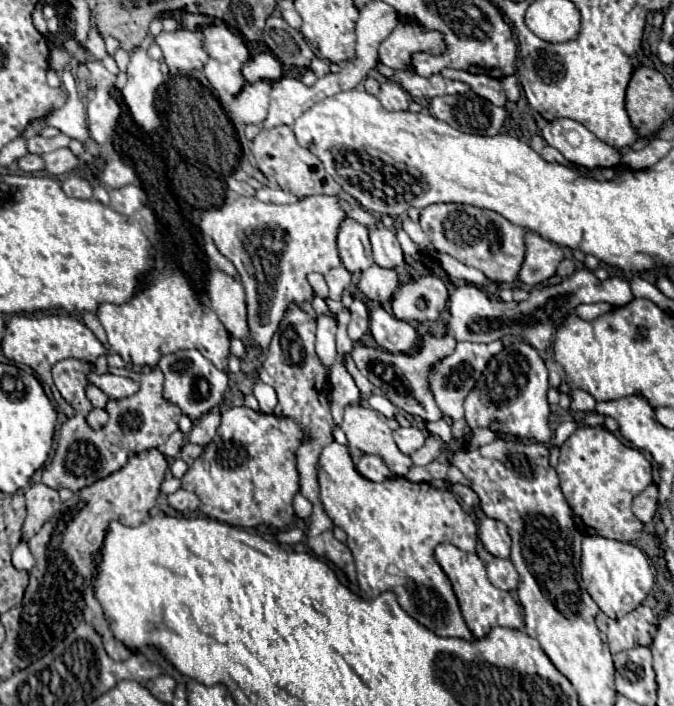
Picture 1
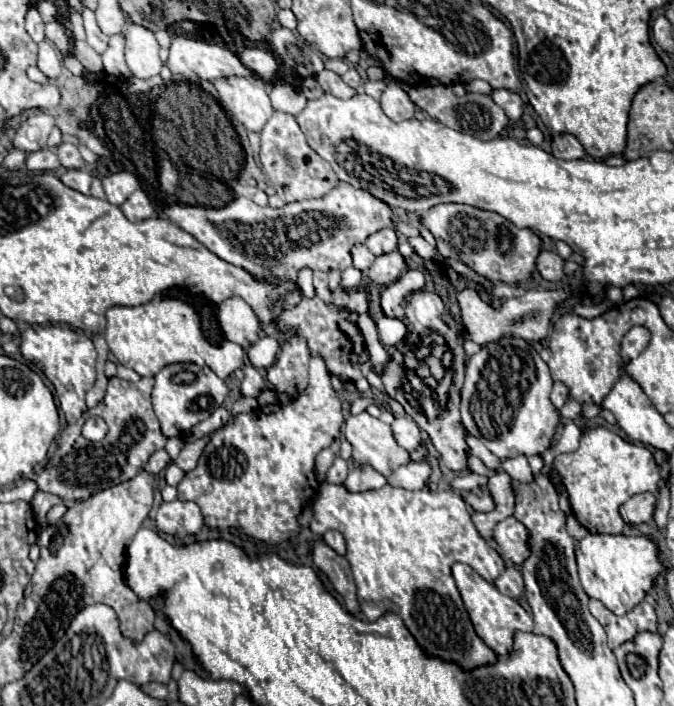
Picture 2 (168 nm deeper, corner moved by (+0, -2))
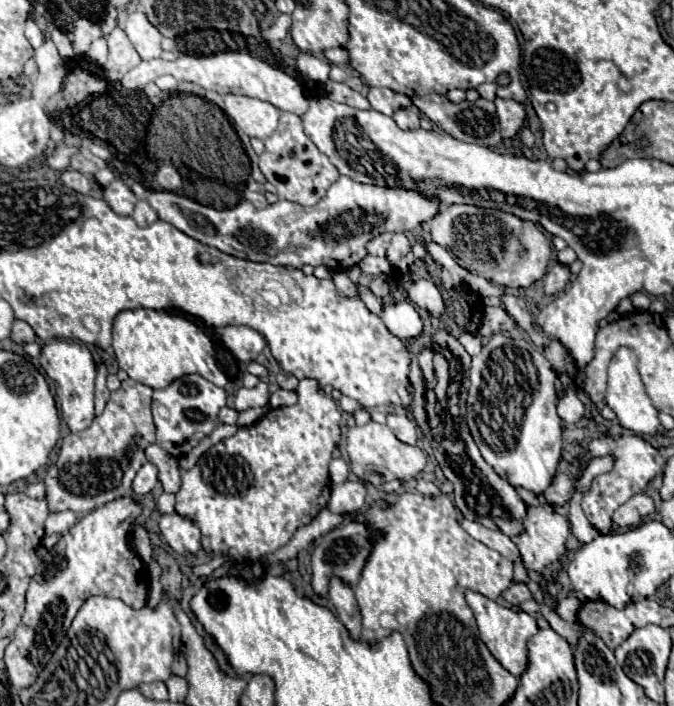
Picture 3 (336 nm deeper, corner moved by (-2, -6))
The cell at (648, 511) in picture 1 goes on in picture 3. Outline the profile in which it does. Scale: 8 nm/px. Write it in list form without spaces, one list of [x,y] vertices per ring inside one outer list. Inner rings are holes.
[[[640,493],[630,497],[624,505],[620,505],[614,511],[612,519],[618,527],[638,527],[642,519],[648,517],[650,513],[654,513],[654,501],[646,493]]]

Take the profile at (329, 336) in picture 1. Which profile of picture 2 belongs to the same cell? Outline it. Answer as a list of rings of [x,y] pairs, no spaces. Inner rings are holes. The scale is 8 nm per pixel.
[[[310,359],[308,387],[290,405],[264,405],[254,413],[240,413],[232,425],[224,425],[204,447],[194,471],[188,471],[178,485],[180,501],[194,501],[204,515],[204,523],[212,529],[234,527],[238,533],[258,539],[266,545],[278,545],[292,539],[300,531],[298,515],[304,505],[314,501],[318,493],[318,479],[314,473],[316,455],[340,437],[342,405],[330,387],[330,373],[322,359]]]

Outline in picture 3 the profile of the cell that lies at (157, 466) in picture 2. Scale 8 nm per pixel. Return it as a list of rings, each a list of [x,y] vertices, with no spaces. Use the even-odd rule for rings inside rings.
[[[146,463],[138,473],[136,473],[136,479],[134,479],[134,493],[136,495],[144,495],[148,491],[152,491],[152,487],[156,485],[158,481],[158,469],[156,465],[152,463]]]

